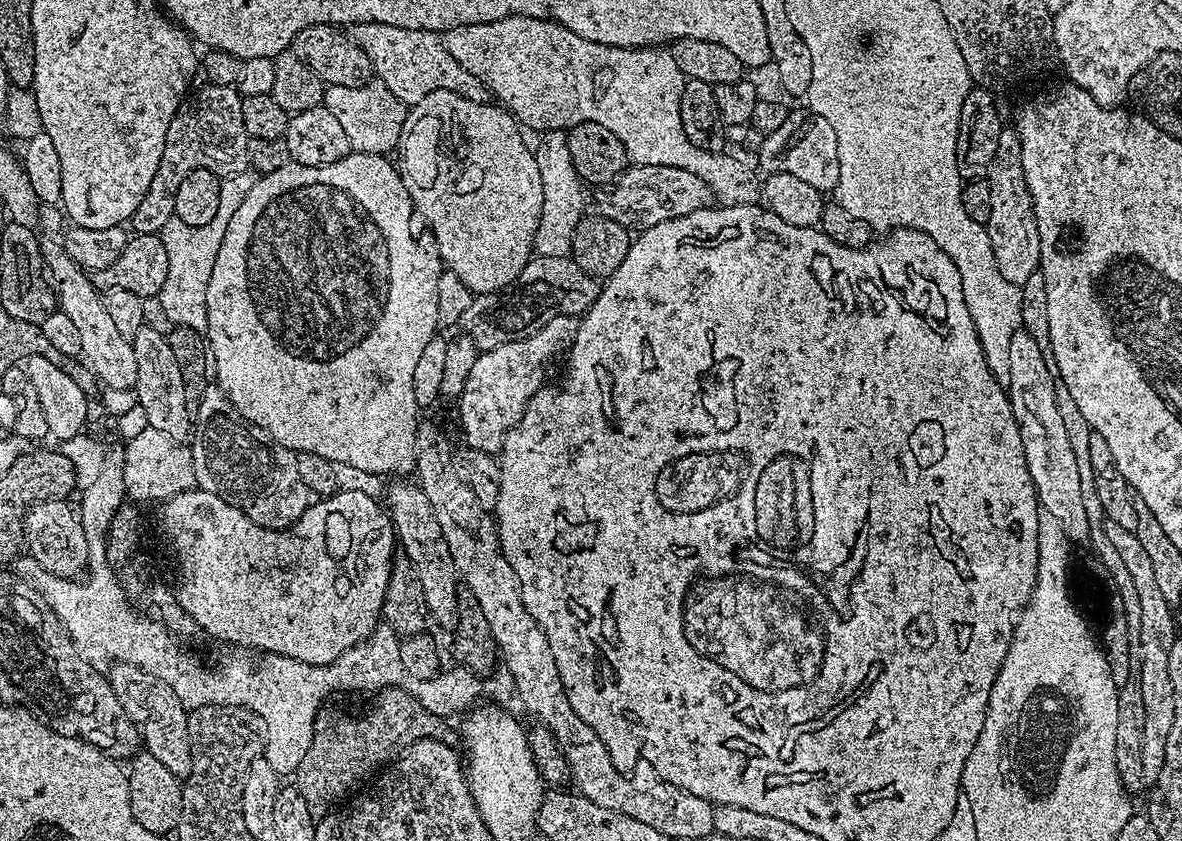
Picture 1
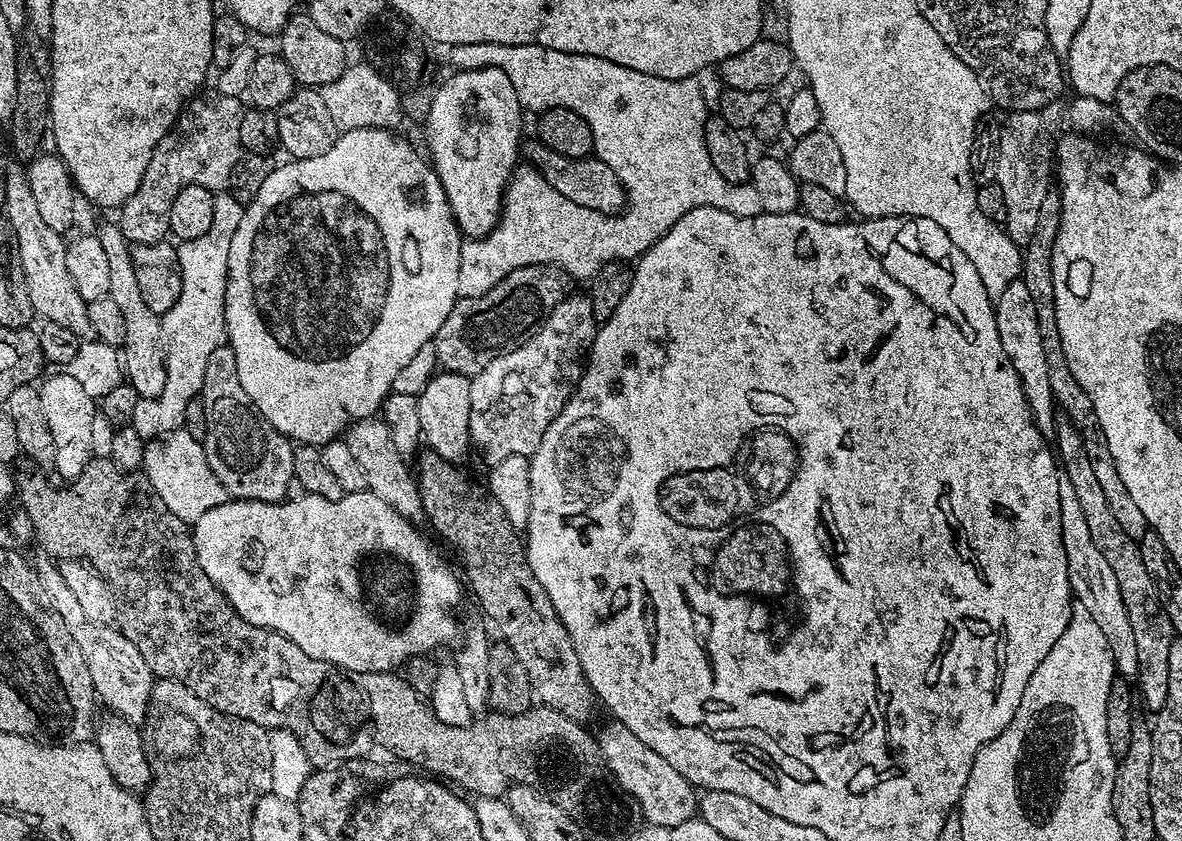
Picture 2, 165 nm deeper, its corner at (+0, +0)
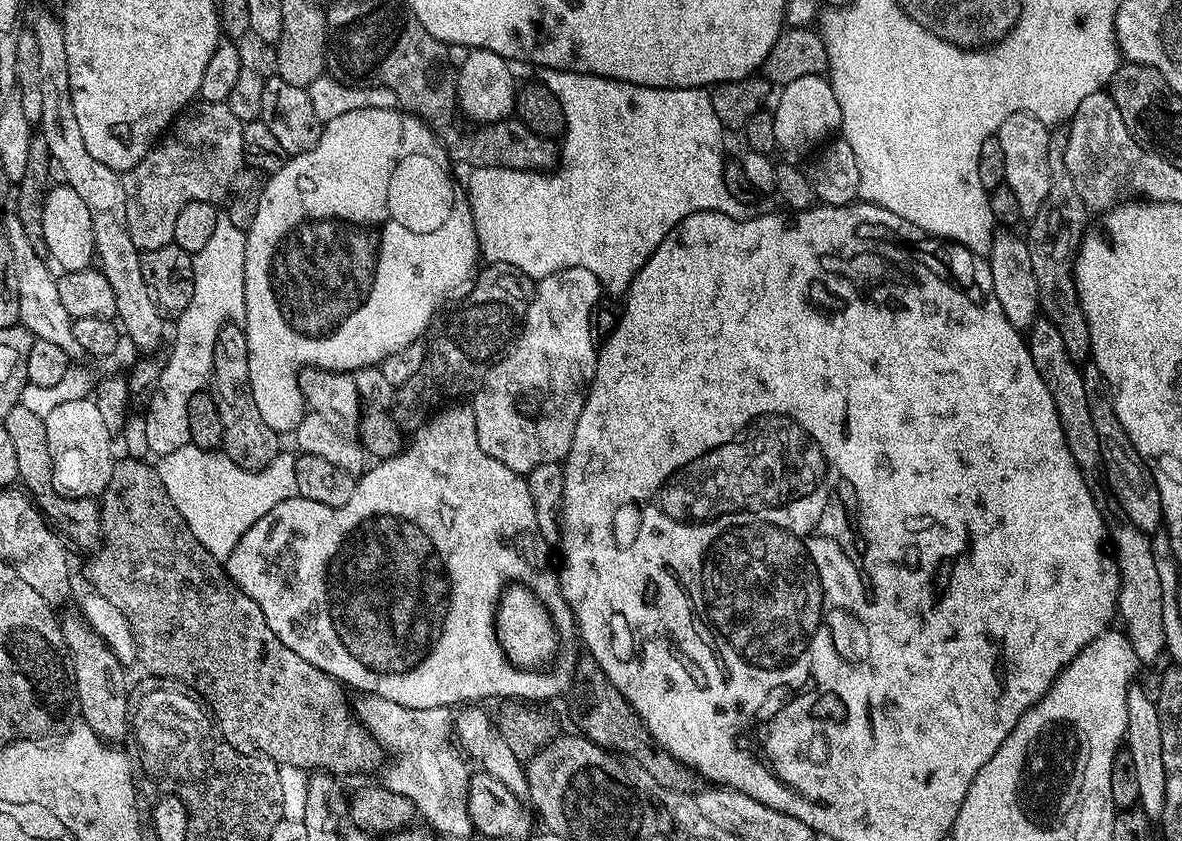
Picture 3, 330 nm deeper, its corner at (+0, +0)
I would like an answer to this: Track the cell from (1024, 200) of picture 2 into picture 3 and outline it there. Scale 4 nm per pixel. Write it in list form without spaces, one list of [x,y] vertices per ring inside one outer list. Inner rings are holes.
[[[1015,112],[1002,122],[995,134],[998,142],[1002,142],[1002,154],[1006,157],[1004,183],[1014,190],[1018,210],[1024,218],[1036,216],[1042,210],[1042,202],[1046,202],[1046,194],[1050,194],[1050,158],[1046,154],[1049,131],[1049,125],[1038,122],[1028,112]]]

